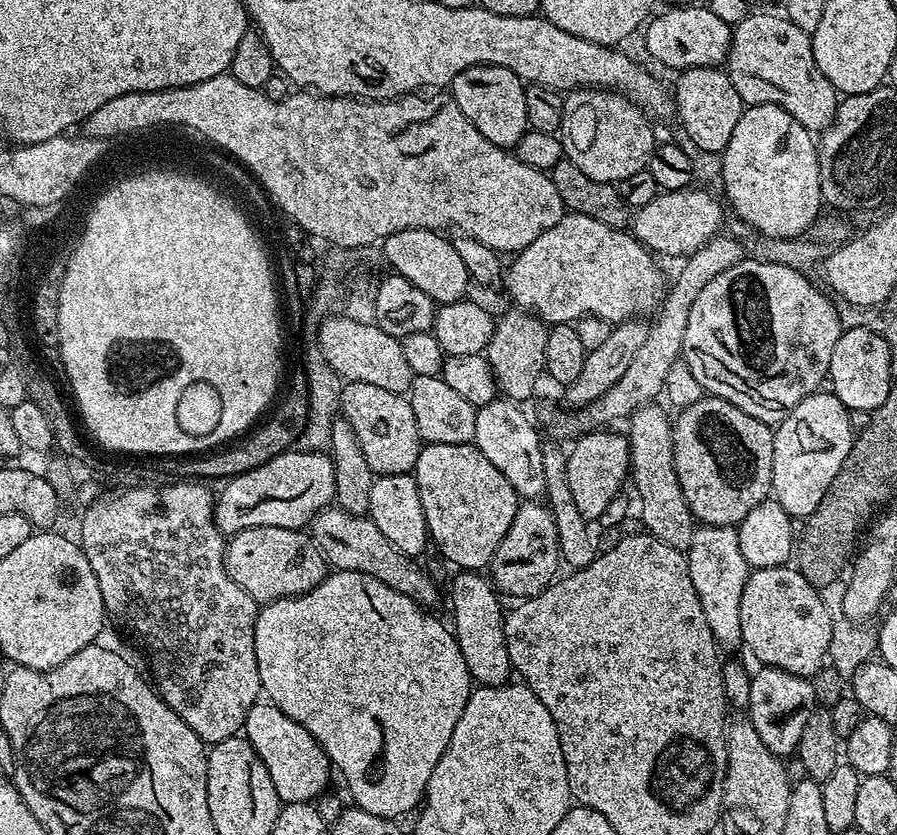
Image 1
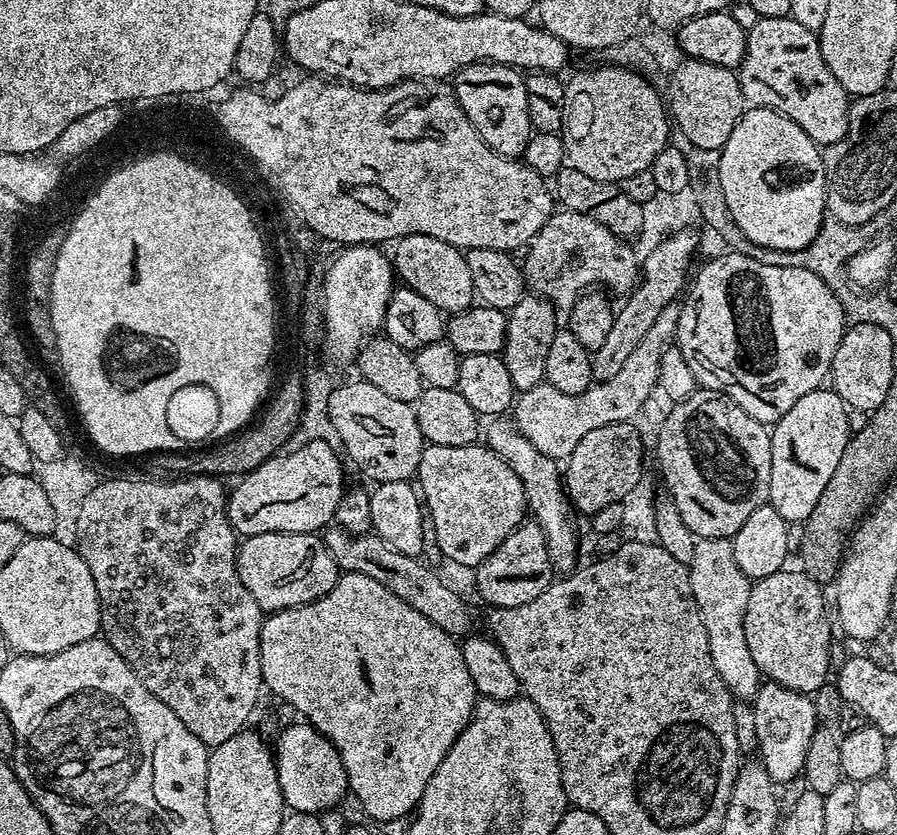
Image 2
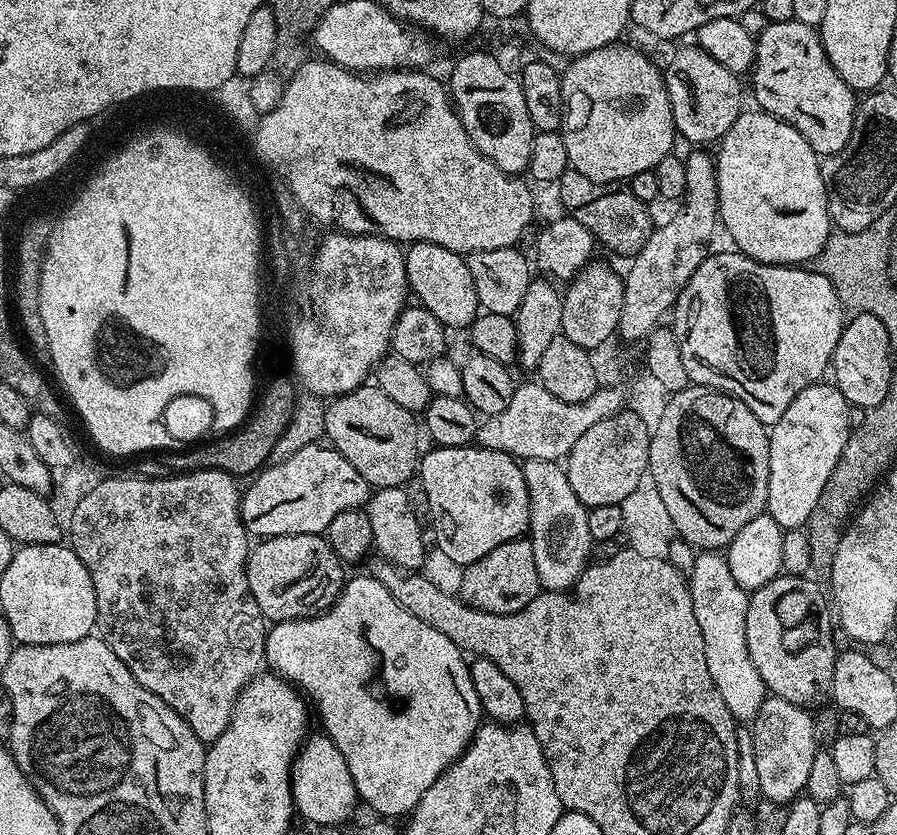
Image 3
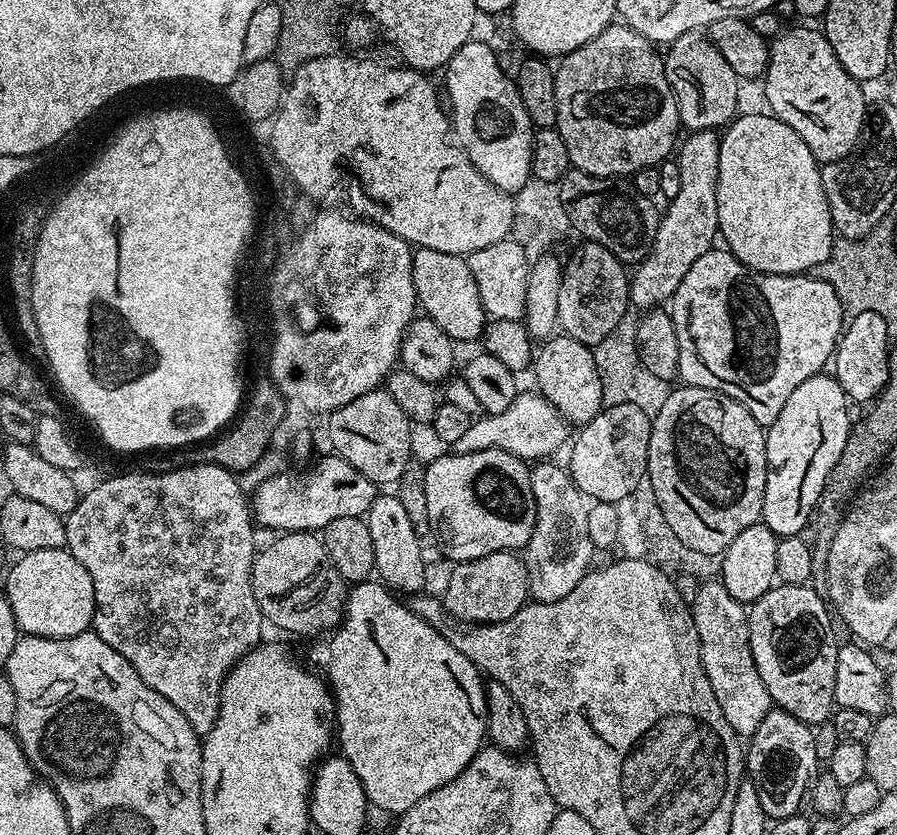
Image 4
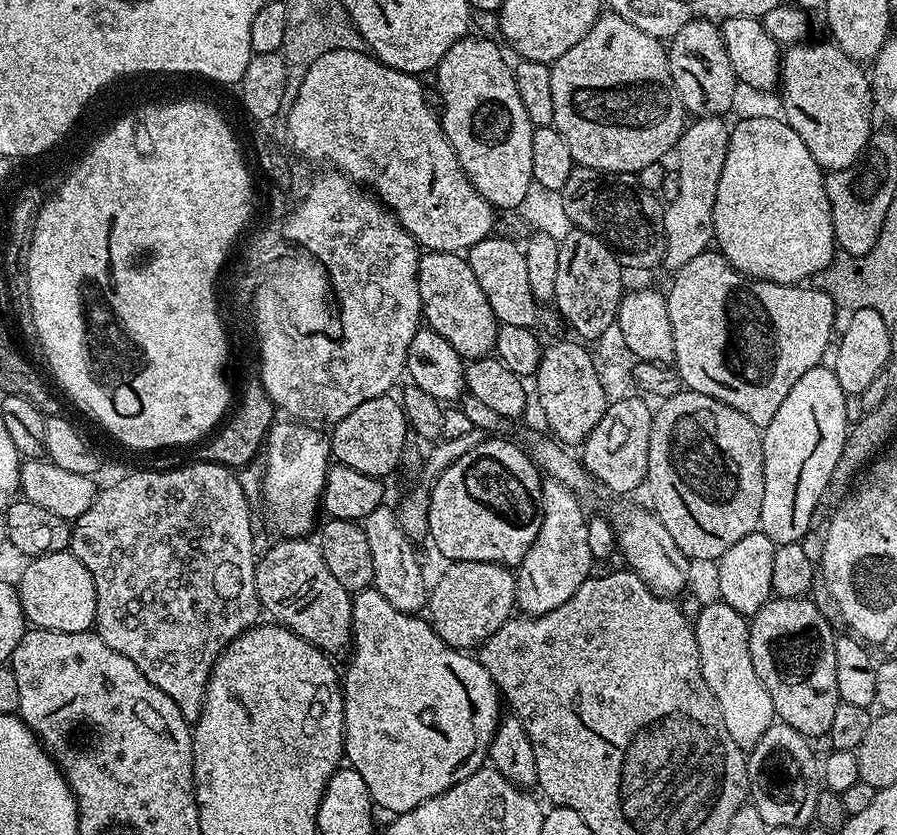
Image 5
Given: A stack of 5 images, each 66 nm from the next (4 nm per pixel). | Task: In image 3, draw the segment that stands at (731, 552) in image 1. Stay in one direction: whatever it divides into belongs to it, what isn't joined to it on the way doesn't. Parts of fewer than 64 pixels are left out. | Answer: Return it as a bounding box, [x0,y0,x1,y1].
[688,550,766,722]

